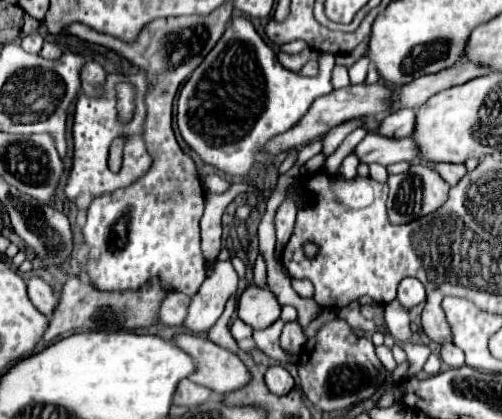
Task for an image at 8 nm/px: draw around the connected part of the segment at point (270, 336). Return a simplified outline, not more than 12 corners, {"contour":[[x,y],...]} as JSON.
{"contour":[[278,319],[264,331],[254,331],[254,341],[268,357],[296,363],[298,355],[280,345],[284,321]]}

